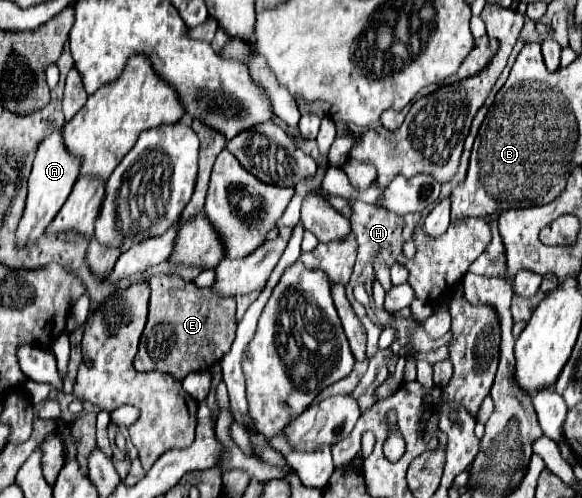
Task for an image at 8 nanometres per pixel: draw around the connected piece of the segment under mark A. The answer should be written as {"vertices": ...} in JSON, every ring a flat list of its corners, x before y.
{"vertices":[[60,132,50,134,36,152,34,158,34,166,28,178,28,196,26,196,26,206,24,206,24,214,20,218,18,230,16,230,16,246,18,248,26,248,32,246,46,230,46,226,54,220,54,216,58,214,58,210,64,206,76,178,78,178,78,158,70,156,62,144,62,136]]}

